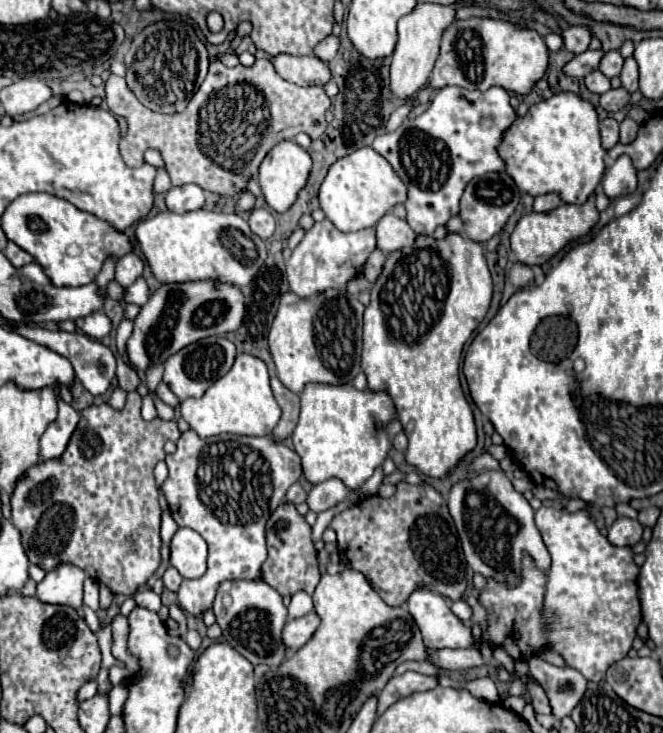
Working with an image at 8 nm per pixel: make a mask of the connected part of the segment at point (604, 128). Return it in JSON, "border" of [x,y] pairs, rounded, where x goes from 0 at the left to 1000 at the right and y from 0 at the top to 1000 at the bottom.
{"border":[[[913,161],[906,169],[906,194],[913,205],[922,205],[934,194],[934,169],[925,161]]]}

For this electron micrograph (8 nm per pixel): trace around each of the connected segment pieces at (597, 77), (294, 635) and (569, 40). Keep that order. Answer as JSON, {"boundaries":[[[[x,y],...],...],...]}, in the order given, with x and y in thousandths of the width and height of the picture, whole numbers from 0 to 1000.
{"boundaries":[[[[903,95],[885,101],[882,112],[885,112],[882,117],[885,117],[891,126],[897,126],[897,128],[910,128],[910,126],[916,126],[916,123],[922,120],[920,108],[913,106]]],[[[475,835],[463,838],[457,843],[445,843],[445,846],[433,849],[430,857],[427,857],[427,865],[424,865],[427,881],[433,884],[433,889],[454,887],[469,873],[478,854],[481,854],[481,840]]],[[[855,35],[849,44],[849,55],[852,55],[852,65],[858,71],[876,74],[888,65],[891,44],[885,38],[876,38],[876,35]]]]}

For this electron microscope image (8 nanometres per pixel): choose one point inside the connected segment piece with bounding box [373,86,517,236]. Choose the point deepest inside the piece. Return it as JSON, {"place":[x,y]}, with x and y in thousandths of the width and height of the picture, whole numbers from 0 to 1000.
{"place":[658,210]}

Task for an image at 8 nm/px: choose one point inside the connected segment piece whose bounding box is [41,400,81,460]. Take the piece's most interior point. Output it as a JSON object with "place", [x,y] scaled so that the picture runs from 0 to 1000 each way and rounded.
{"place":[81,602]}

